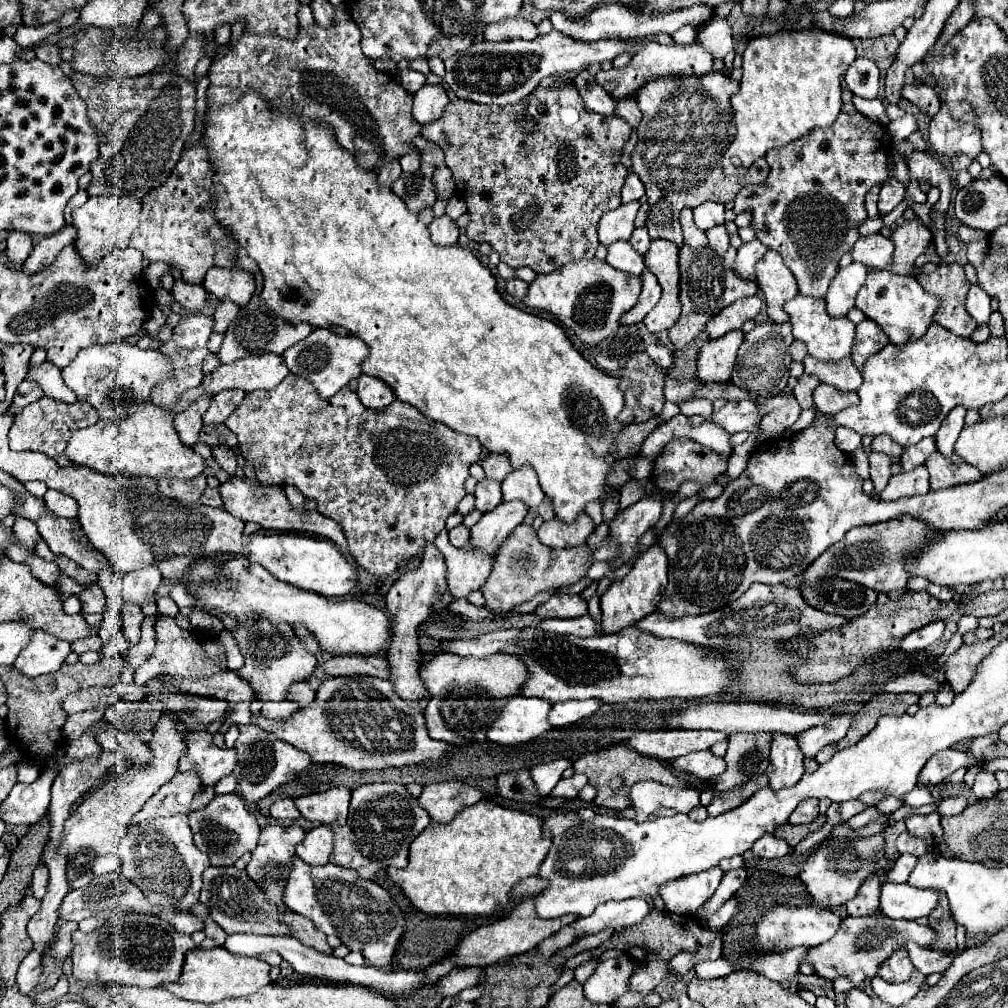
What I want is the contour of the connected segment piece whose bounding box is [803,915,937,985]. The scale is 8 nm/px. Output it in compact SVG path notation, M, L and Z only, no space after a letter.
M885 915L869 917L847 917L843 919L839 931L831 941L825 941L817 947L811 947L803 963L813 963L815 973L825 979L847 977L853 985L861 985L865 977L875 977L883 961L887 961L897 949L905 947L907 941L915 941L921 947L929 947L937 941L937 933L931 927L919 925L917 921L907 919L889 919Z

